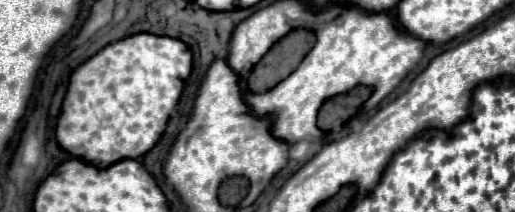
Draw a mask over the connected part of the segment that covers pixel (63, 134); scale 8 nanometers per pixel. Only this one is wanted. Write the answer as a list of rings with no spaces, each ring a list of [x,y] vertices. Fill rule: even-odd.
[[[137,33],[121,41],[109,43],[71,75],[71,83],[57,121],[57,141],[63,149],[81,157],[95,167],[109,167],[121,159],[139,159],[161,139],[169,115],[175,109],[185,79],[191,75],[193,55],[189,47],[173,37]]]

